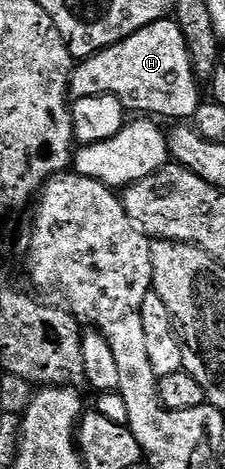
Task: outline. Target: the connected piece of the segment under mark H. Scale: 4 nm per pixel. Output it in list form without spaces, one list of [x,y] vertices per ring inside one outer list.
[[[166,16],[155,24],[147,24],[147,28],[139,28],[139,32],[127,36],[122,42],[103,48],[97,54],[92,54],[90,58],[80,59],[69,76],[69,97],[76,100],[87,96],[115,94],[125,105],[126,111],[138,110],[141,113],[138,115],[156,116],[158,119],[189,120],[201,107],[203,101],[203,95],[197,91],[197,86],[199,80],[193,71],[187,40],[183,40],[183,32],[179,24],[172,17]]]

